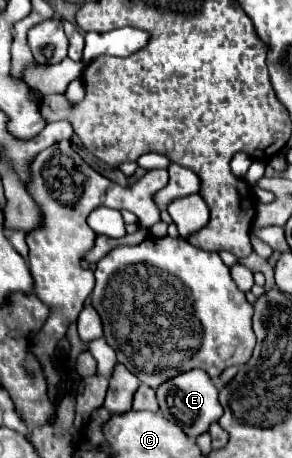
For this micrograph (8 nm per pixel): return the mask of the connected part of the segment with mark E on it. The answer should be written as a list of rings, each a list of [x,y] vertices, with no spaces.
[[[188,370],[182,372],[170,380],[166,380],[158,390],[158,404],[160,404],[160,412],[164,418],[168,418],[170,422],[178,424],[182,428],[182,432],[190,438],[196,438],[200,434],[204,434],[212,422],[216,422],[222,414],[222,406],[218,402],[218,390],[214,386],[214,382],[210,380],[210,376],[204,370]]]

